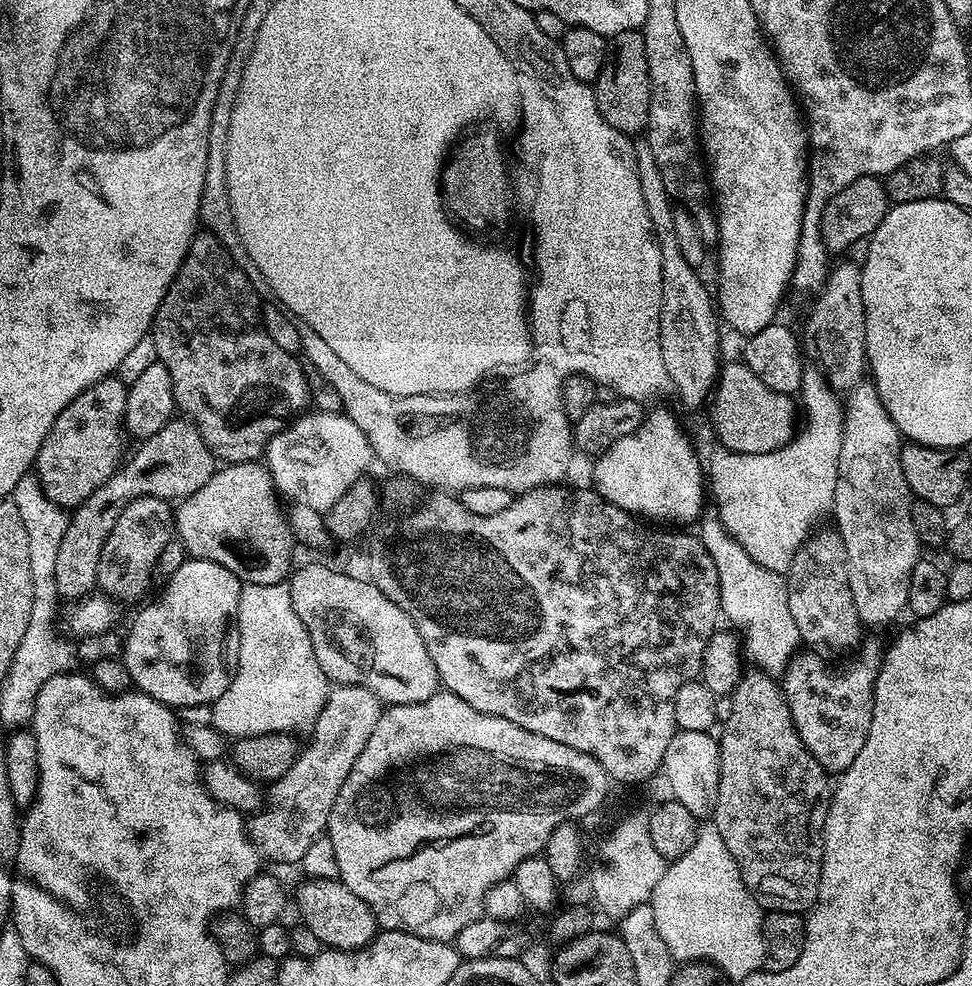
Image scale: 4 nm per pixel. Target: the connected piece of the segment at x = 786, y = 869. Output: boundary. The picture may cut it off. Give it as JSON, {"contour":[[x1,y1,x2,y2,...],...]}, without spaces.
{"contour":[[752,666,741,675,736,689,730,694,732,705,728,708,728,717,723,717,722,727,718,732,720,741,720,777,718,778,718,802,714,813,714,822,718,826,718,834,722,834,722,842,726,842,726,850,738,862,742,878,750,890,750,894,760,903,760,907,768,912,799,912,807,913,816,905,820,889,820,863,824,857,824,823,828,813,828,802,834,791,830,783,829,773,816,761,814,754,806,750,798,730,794,726,794,718,790,714,790,706,784,697,784,689,778,683,777,677,768,676,764,671]]}

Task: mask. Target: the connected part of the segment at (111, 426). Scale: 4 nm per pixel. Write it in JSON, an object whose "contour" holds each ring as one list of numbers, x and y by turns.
{"contour":[[119,375,107,376,104,380,94,382,50,426,46,442,36,455,34,475,39,480,42,490,59,508,75,510,80,503,102,482,115,474,125,459,124,438,126,429,124,411,126,410,128,387,119,380]]}

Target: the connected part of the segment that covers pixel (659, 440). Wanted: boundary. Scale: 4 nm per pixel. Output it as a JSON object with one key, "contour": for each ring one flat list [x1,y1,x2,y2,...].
{"contour":[[656,408,653,412,651,409,638,430,634,430,626,438,618,438,618,442,595,457,593,464,596,464,592,468,595,491,614,506,637,517,664,526,692,526,688,524,695,525,705,511,705,465,696,457,679,422,664,408]]}

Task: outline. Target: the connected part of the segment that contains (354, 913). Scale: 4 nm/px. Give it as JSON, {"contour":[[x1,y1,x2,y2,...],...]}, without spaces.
{"contour":[[339,878,304,882,296,892,296,908,300,911,303,927,314,930,315,936,324,943,325,949,337,952,357,952,378,934,376,915]]}

